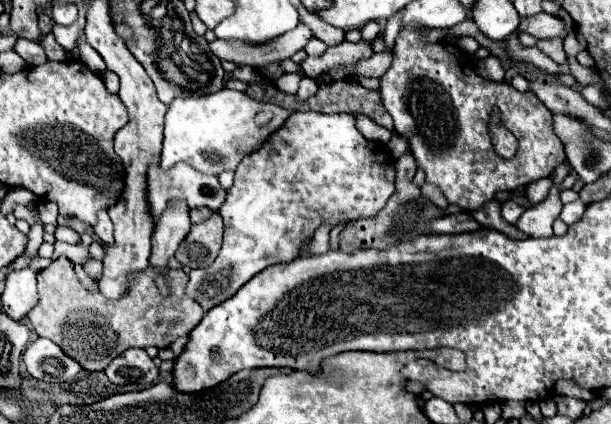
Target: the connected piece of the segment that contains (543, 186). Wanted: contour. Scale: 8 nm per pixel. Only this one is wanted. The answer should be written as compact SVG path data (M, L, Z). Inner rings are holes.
M542 178L542 180L536 180L528 186L528 200L530 204L538 204L542 202L546 196L548 196L548 190L550 190L550 180L548 178Z

